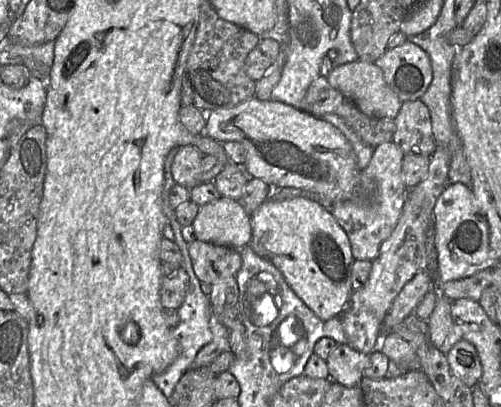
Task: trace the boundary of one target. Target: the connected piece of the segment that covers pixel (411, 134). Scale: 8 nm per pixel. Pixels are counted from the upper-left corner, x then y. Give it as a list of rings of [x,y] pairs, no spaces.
[[[420,99],[404,102],[394,122],[396,129],[392,141],[404,154],[432,156],[437,145],[429,110]]]

